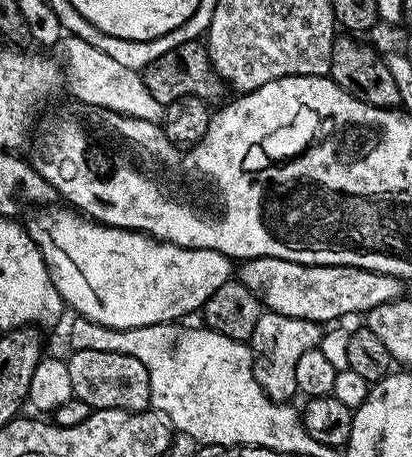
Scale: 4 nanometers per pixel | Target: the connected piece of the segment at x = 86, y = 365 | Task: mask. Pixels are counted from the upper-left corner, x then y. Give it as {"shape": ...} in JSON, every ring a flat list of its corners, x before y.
{"shape":[[73,350,67,358,67,372,71,372,74,398,83,400,93,410,147,410,150,409,151,380,147,368,135,356,114,350]]}

